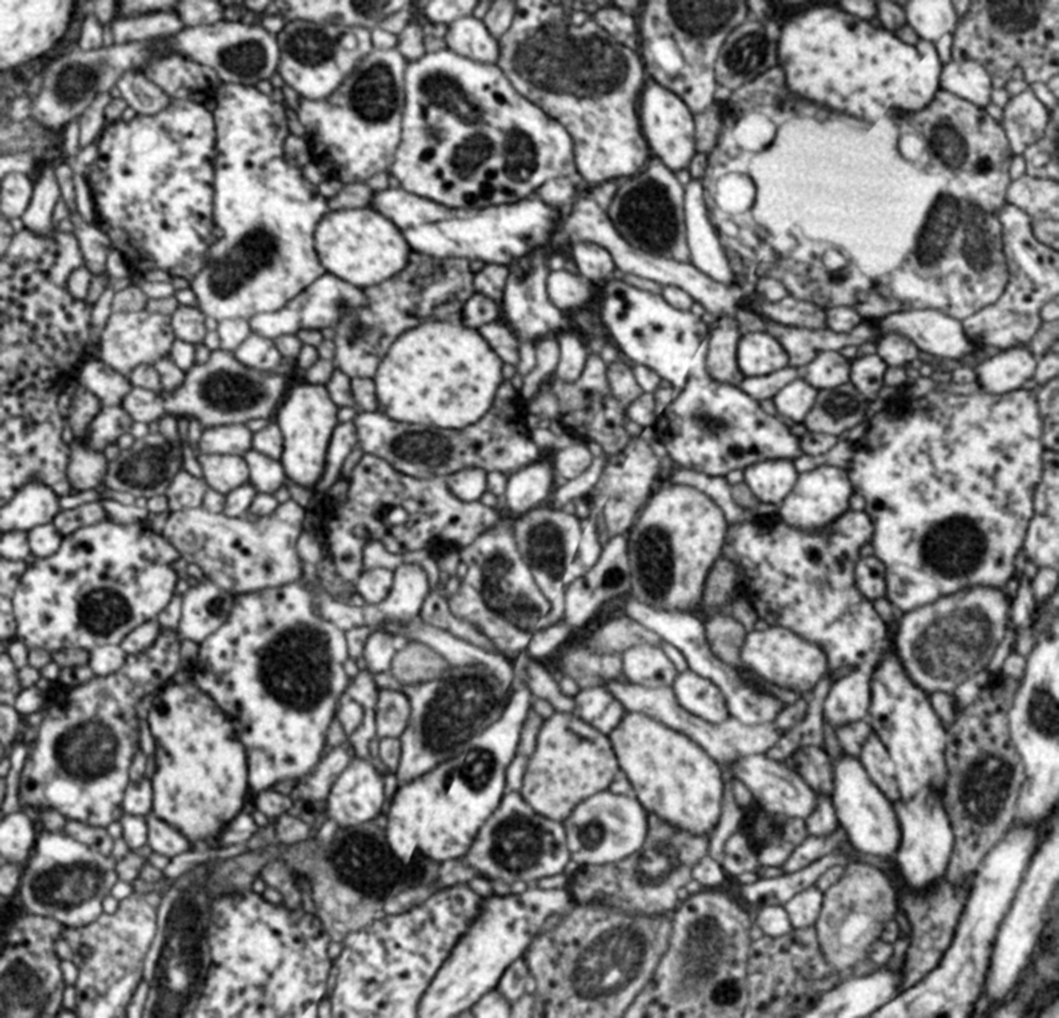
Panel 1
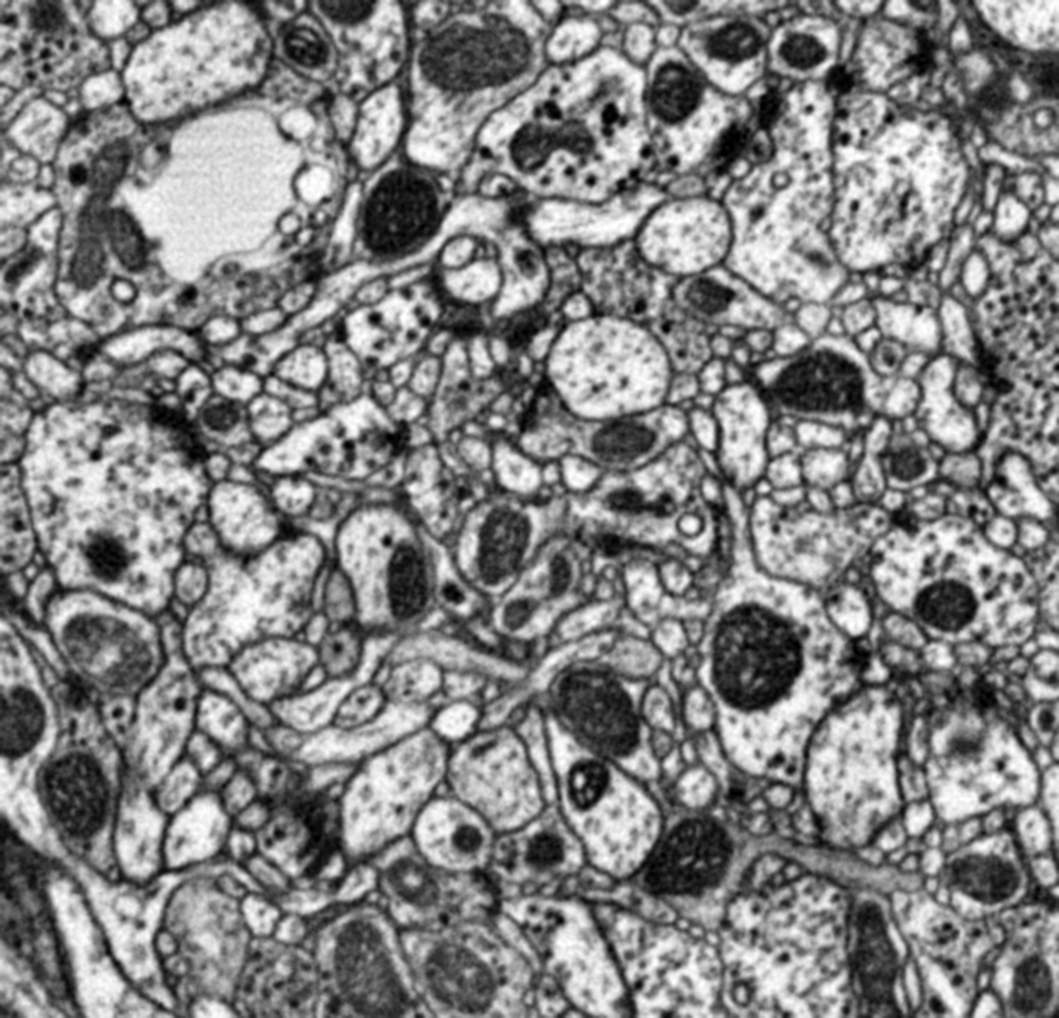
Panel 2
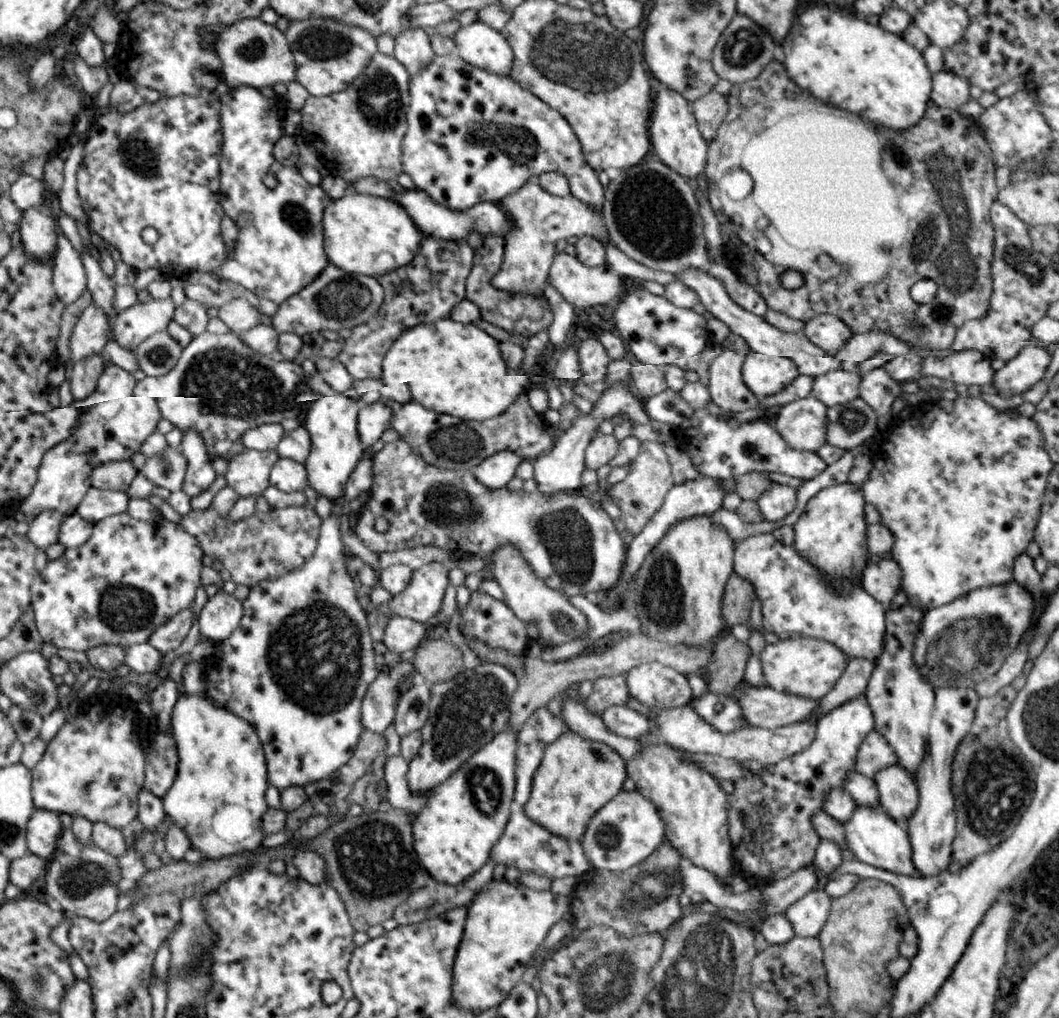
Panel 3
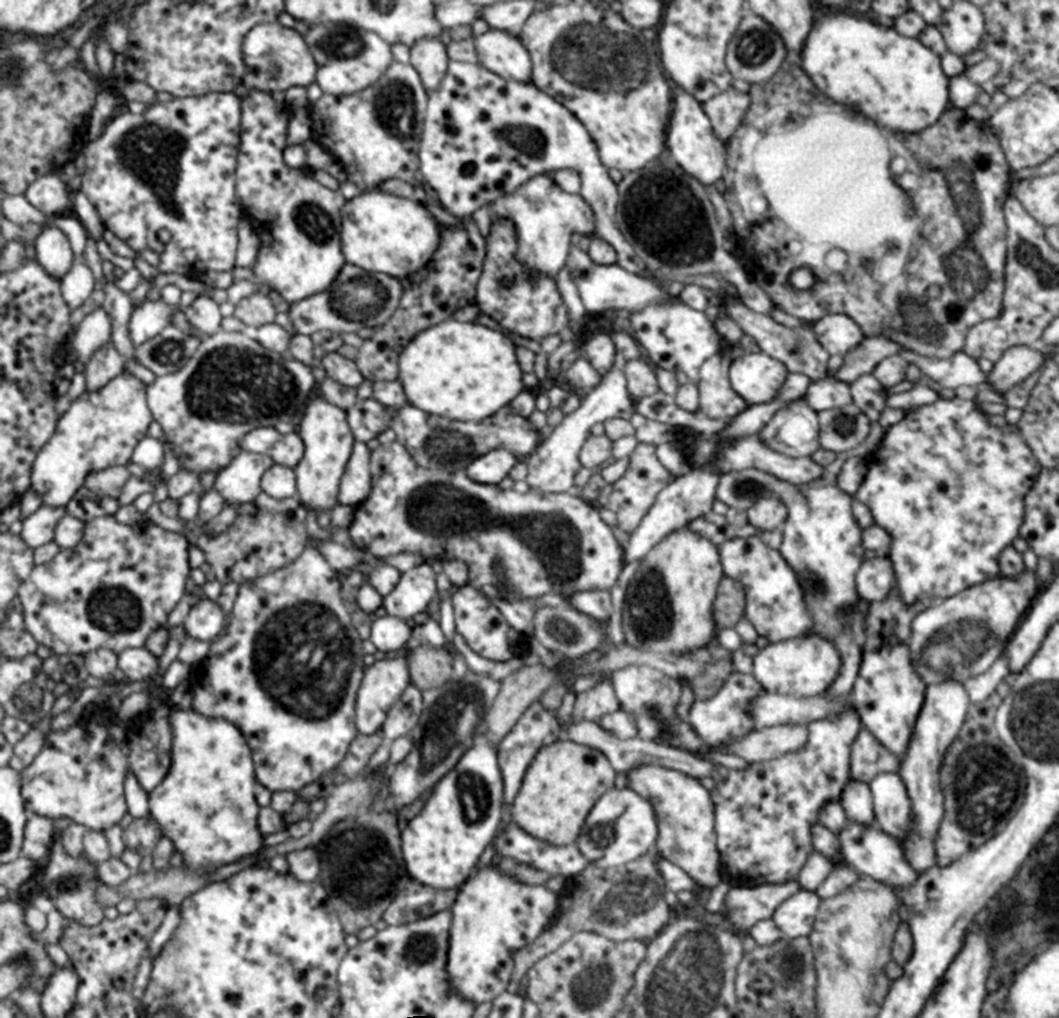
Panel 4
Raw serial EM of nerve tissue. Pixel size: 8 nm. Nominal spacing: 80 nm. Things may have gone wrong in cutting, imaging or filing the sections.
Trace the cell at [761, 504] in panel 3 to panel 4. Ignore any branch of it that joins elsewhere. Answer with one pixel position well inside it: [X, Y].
[767, 515]

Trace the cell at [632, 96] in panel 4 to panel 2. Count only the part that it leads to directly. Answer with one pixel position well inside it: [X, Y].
[473, 62]

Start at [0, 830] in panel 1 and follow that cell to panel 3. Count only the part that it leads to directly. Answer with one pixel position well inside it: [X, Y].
[44, 830]

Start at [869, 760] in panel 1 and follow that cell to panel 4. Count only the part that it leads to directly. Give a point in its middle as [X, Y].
[892, 806]

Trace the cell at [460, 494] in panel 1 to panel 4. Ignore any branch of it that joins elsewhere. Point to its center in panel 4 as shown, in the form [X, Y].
[493, 468]

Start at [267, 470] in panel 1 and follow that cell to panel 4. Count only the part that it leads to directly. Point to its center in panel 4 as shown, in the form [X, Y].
[280, 483]

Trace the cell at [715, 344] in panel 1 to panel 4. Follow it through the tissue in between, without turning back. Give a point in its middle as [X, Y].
[718, 401]

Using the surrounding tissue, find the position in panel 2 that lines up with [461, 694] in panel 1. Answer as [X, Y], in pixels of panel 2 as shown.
[591, 685]

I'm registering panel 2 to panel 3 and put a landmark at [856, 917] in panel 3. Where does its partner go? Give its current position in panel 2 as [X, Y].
[213, 918]

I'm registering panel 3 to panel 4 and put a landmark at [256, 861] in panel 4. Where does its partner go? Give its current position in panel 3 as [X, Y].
[267, 860]

